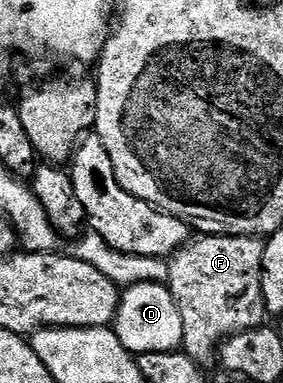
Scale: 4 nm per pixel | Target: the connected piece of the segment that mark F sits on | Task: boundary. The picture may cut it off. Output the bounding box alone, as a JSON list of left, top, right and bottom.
[166,235,266,365]

